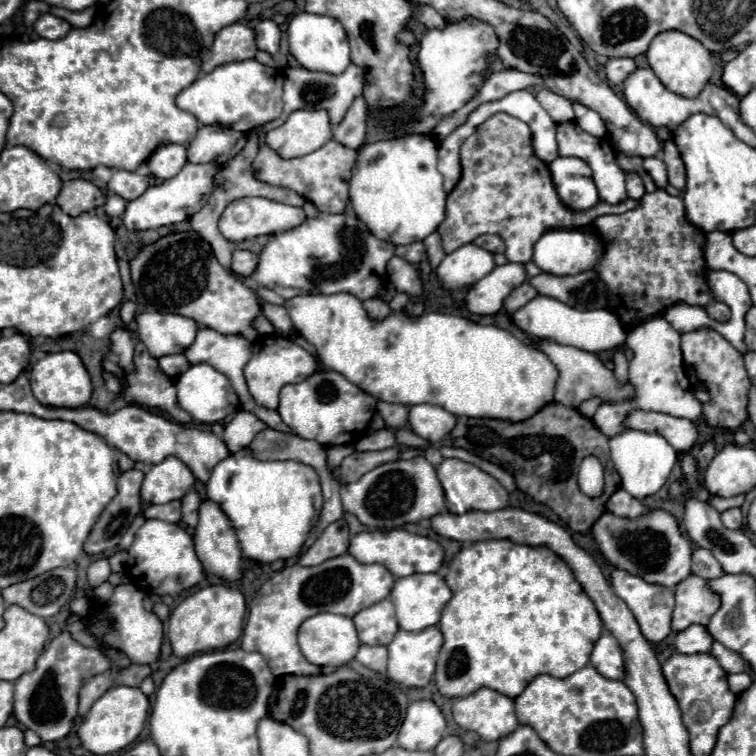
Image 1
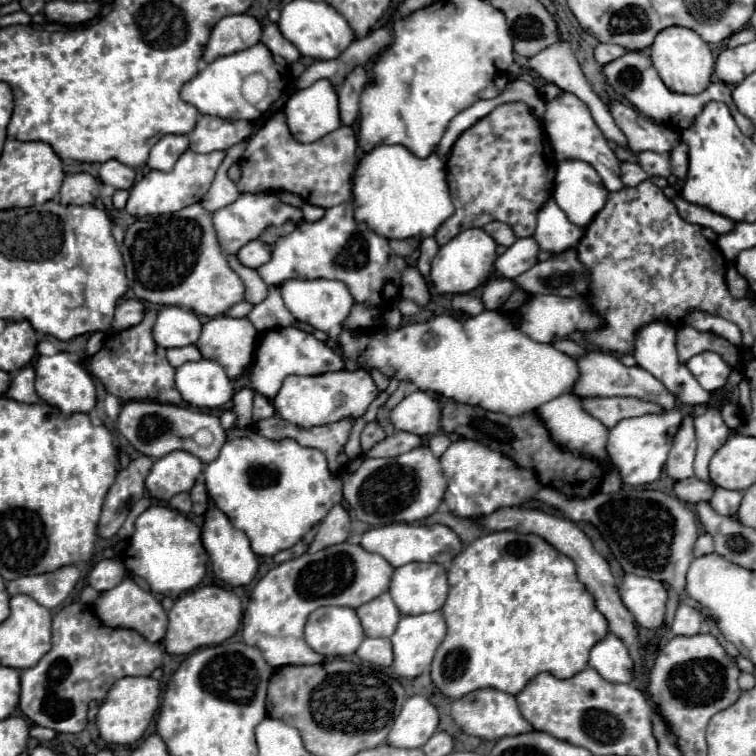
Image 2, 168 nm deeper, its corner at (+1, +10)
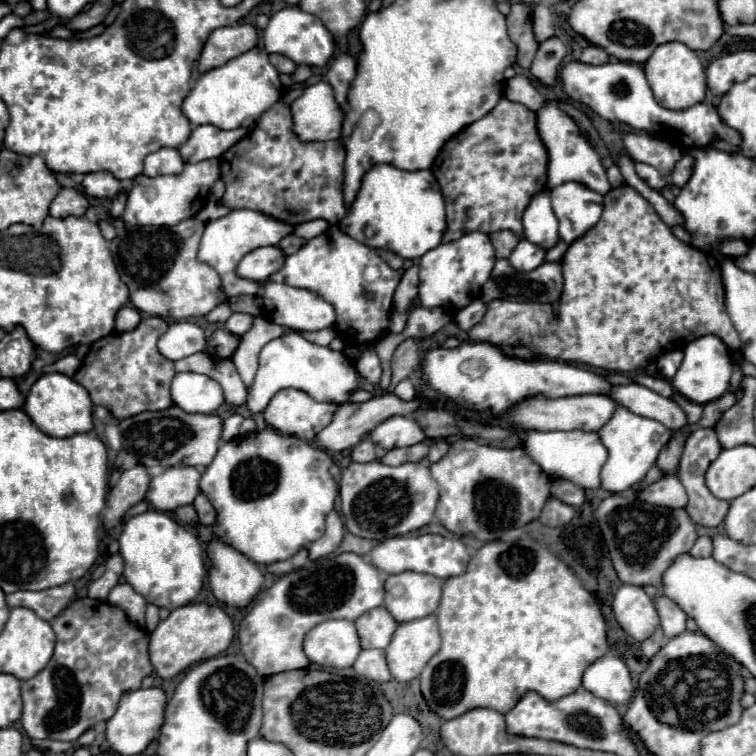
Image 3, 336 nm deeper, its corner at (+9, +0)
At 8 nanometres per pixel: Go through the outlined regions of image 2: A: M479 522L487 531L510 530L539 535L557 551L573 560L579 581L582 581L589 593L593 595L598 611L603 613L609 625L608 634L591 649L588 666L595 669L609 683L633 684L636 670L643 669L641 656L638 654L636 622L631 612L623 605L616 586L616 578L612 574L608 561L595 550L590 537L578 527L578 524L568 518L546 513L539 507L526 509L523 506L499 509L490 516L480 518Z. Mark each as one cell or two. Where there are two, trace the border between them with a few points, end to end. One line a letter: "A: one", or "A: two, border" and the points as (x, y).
A: two, border (609, 632), (615, 634), (627, 648), (635, 670)

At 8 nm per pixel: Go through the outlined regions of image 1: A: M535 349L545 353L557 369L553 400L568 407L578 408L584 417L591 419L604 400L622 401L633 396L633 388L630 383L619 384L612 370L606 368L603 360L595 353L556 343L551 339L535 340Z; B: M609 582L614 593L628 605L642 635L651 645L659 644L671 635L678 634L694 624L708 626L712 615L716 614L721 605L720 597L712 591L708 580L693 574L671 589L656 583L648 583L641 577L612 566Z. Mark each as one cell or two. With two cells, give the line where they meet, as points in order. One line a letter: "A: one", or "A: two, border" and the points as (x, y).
A: two, border (604, 399), (599, 395), (591, 396), (584, 399), (576, 407)
B: two, border (674, 589), (674, 607), (670, 621), (670, 631), (672, 634)

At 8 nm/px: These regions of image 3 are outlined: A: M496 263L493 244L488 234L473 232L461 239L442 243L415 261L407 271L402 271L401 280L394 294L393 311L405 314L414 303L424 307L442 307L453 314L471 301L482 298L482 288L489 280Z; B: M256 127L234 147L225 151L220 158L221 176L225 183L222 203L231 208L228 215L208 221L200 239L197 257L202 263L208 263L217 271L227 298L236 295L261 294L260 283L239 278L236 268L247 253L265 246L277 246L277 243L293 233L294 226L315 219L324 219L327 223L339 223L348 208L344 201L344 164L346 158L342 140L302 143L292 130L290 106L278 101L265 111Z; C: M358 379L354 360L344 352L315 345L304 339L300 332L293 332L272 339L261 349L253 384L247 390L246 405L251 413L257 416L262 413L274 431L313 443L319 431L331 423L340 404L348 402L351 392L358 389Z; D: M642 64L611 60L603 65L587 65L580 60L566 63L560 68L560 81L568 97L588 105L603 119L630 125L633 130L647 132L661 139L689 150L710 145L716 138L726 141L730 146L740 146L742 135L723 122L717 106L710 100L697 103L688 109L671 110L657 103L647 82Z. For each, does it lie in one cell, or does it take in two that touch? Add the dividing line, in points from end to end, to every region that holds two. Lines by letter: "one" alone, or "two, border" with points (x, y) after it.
A: two, border (417, 261), (419, 278), (417, 302)
B: two, border (231, 210), (234, 208), (258, 210), (288, 222), (293, 226)
C: two, border (339, 404), (316, 400), (303, 390), (286, 387), (281, 388), (268, 401), (262, 412)
D: one

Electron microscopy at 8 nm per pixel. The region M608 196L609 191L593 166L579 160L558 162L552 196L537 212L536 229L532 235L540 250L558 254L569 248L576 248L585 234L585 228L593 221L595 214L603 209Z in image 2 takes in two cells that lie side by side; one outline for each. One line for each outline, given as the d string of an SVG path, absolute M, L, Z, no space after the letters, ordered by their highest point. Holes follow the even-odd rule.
M571 160L558 162L552 197L554 197L560 209L567 214L571 224L587 228L593 221L596 213L603 209L608 201L609 191L601 182L601 177L595 168L584 161Z
M549 196L537 212L536 229L532 237L537 241L540 250L558 254L569 248L576 248L583 234L585 228L571 224L554 197Z

